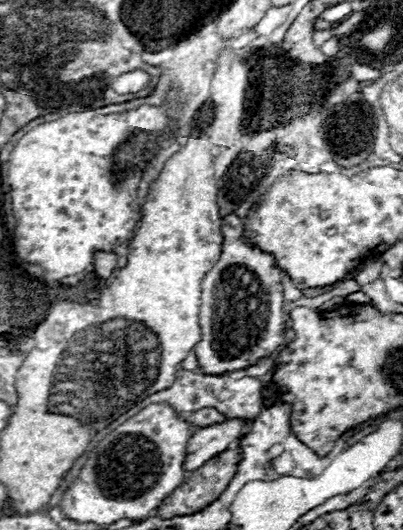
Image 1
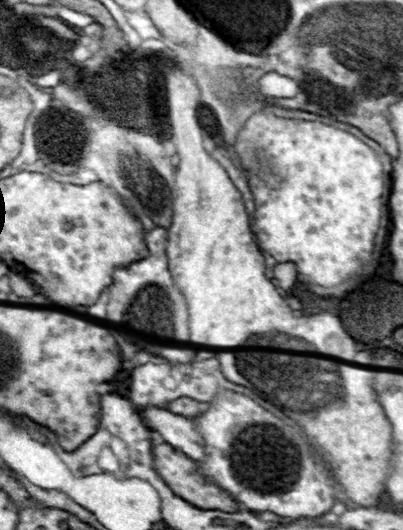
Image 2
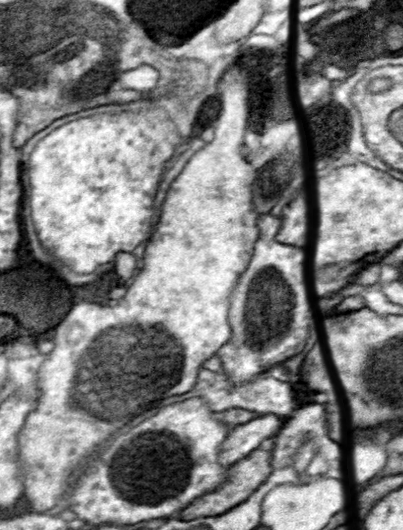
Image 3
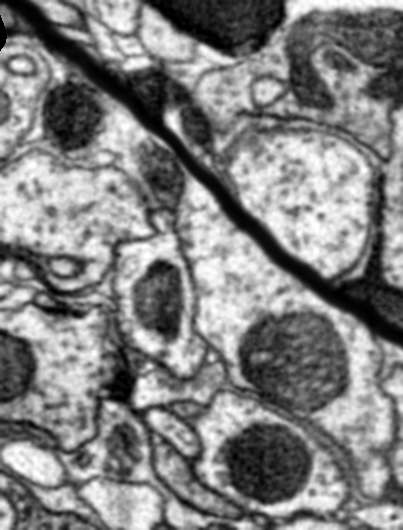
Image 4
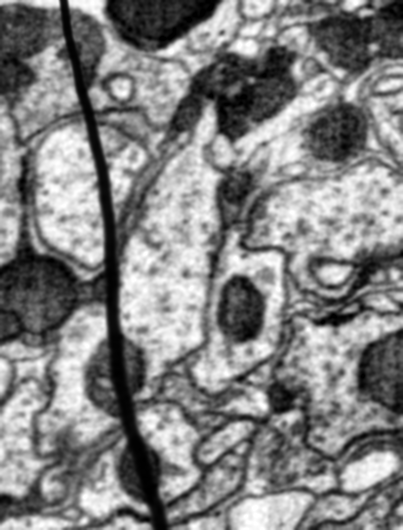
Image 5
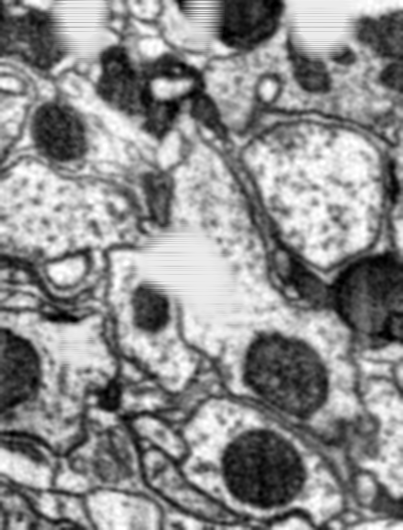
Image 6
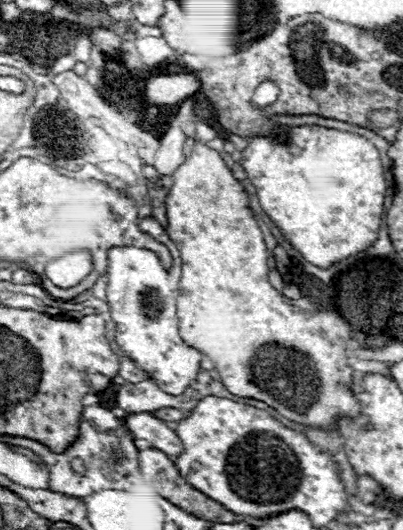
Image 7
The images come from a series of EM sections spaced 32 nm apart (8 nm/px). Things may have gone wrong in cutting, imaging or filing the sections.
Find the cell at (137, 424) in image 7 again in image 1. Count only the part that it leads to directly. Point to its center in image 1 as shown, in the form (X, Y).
(208, 442)

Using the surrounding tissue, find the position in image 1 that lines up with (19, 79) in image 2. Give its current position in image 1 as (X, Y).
(392, 72)

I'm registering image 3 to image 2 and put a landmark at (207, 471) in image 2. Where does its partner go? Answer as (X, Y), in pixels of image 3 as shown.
(212, 478)

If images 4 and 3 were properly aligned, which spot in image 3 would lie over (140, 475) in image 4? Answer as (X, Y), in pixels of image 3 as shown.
(286, 479)

